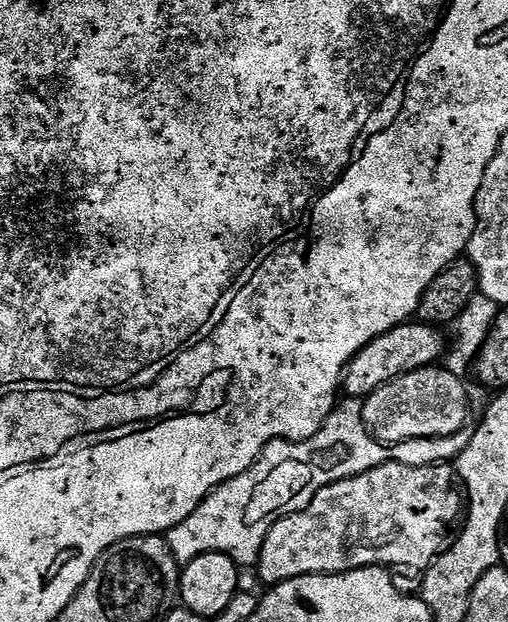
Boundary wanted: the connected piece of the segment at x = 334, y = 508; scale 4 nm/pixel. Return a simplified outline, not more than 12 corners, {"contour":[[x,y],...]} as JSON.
{"contour":[[390,462],[273,521],[265,586],[428,568],[449,480]]}

